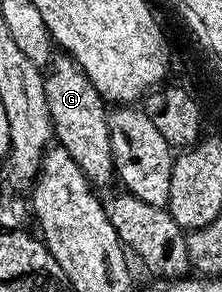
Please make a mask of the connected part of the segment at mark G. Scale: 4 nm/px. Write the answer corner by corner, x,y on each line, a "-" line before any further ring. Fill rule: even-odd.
55,55
49,62
43,86
45,99
49,103
53,137
58,148
73,155
73,163
77,163
92,186
107,185
111,180
114,182
117,174
109,139
109,109
97,87
89,83
89,75
81,71
81,67
70,55

